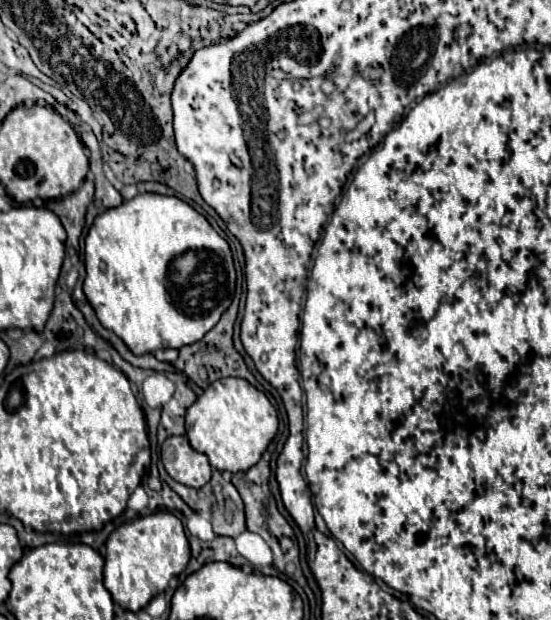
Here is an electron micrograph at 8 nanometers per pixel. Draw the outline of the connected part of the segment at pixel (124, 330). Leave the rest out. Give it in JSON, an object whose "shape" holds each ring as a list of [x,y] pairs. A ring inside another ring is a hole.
{"shape":[[[139,193],[137,197],[123,201],[119,207],[107,209],[105,213],[95,217],[95,221],[85,237],[85,271],[87,271],[87,275],[83,281],[83,293],[85,293],[87,301],[91,303],[91,307],[95,309],[101,325],[115,331],[135,355],[153,353],[155,349],[165,349],[165,347],[179,349],[181,345],[189,345],[193,341],[199,341],[219,321],[221,313],[231,305],[231,299],[233,299],[231,293],[235,289],[235,267],[233,267],[233,257],[231,257],[231,249],[229,249],[227,241],[191,205],[187,205],[179,197],[167,197],[167,195],[159,195],[159,193]],[[101,261],[105,263],[103,271],[99,267]]]}

